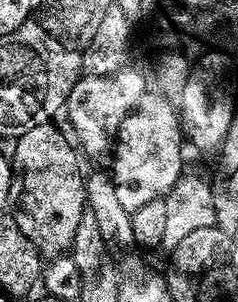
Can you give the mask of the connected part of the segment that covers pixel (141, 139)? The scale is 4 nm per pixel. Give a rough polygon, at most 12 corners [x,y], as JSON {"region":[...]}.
{"region":[[145,92],[110,154],[131,214],[186,169],[177,108]]}

